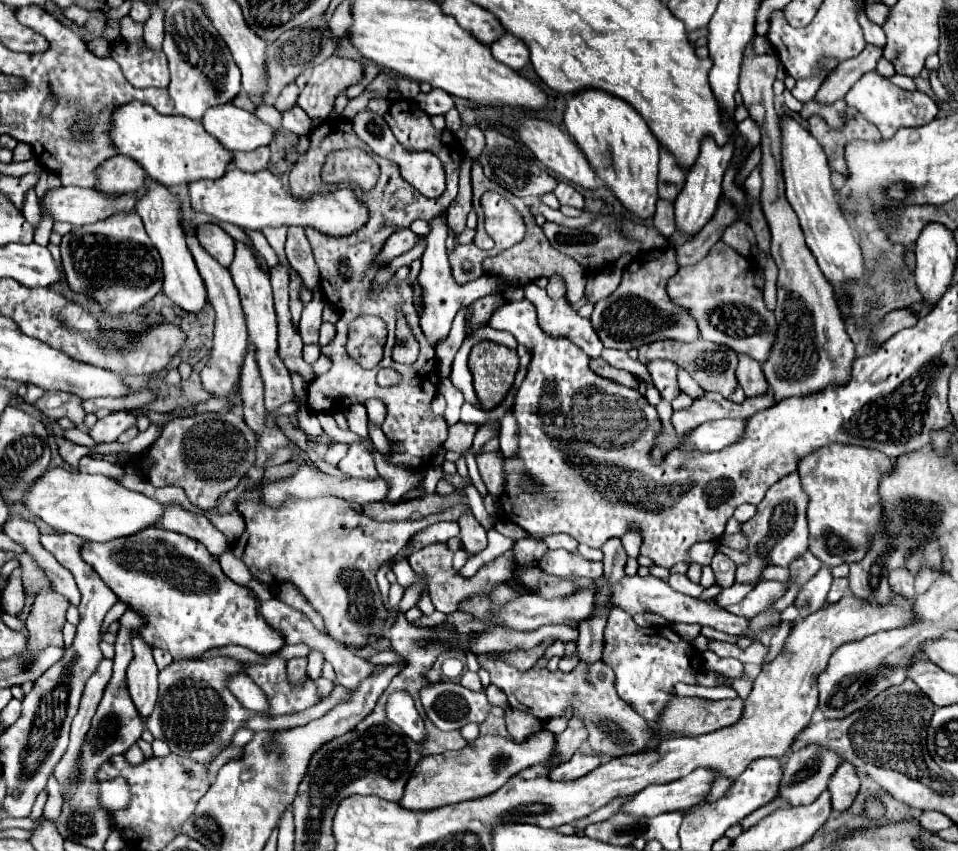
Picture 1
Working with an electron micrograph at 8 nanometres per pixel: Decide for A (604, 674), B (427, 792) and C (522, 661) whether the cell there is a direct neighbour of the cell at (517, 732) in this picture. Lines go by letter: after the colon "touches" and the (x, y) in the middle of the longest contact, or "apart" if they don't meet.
A: touches (527, 712)
B: touches (525, 739)
C: apart

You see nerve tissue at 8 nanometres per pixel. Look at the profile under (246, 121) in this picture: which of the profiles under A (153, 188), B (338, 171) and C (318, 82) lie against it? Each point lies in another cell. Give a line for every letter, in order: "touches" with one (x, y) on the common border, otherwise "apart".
A: apart
B: apart
C: apart

